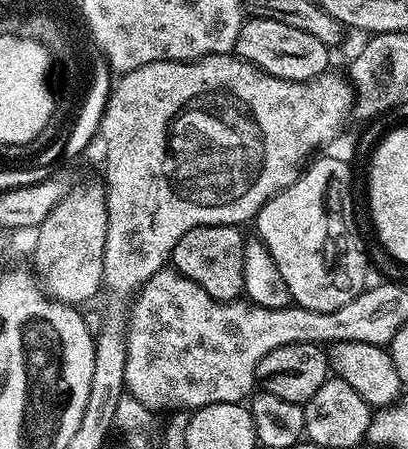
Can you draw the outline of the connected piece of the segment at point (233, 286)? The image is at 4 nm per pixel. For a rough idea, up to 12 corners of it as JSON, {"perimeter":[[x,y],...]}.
{"perimeter":[[237,225],[183,233],[173,270],[216,300],[244,292]]}

